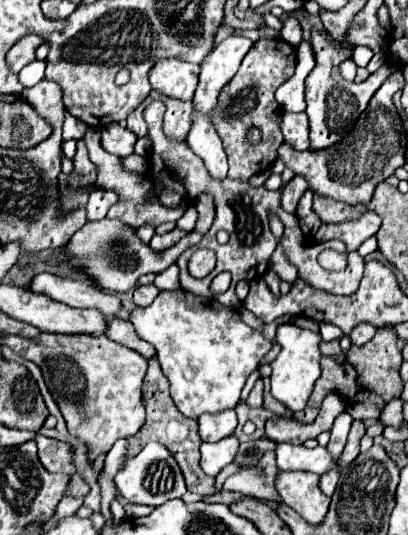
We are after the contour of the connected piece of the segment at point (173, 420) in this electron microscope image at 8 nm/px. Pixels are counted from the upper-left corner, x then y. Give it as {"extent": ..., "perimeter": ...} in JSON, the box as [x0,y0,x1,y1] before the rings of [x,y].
{"extent":[127,355,215,495],"perimeter":[[[153,355],[149,359],[149,367],[147,367],[147,373],[145,373],[145,379],[143,379],[143,405],[145,405],[145,411],[147,411],[145,425],[135,435],[127,437],[127,445],[129,445],[127,455],[139,453],[149,441],[159,441],[177,459],[177,463],[183,471],[187,489],[193,491],[193,493],[199,493],[199,495],[211,495],[215,491],[215,481],[211,477],[207,477],[199,467],[201,439],[199,439],[199,433],[197,433],[197,421],[183,417],[183,413],[179,413],[179,409],[175,407],[173,399],[169,397],[169,381],[167,381],[167,377],[163,375],[163,371],[159,367],[157,355]]]}

